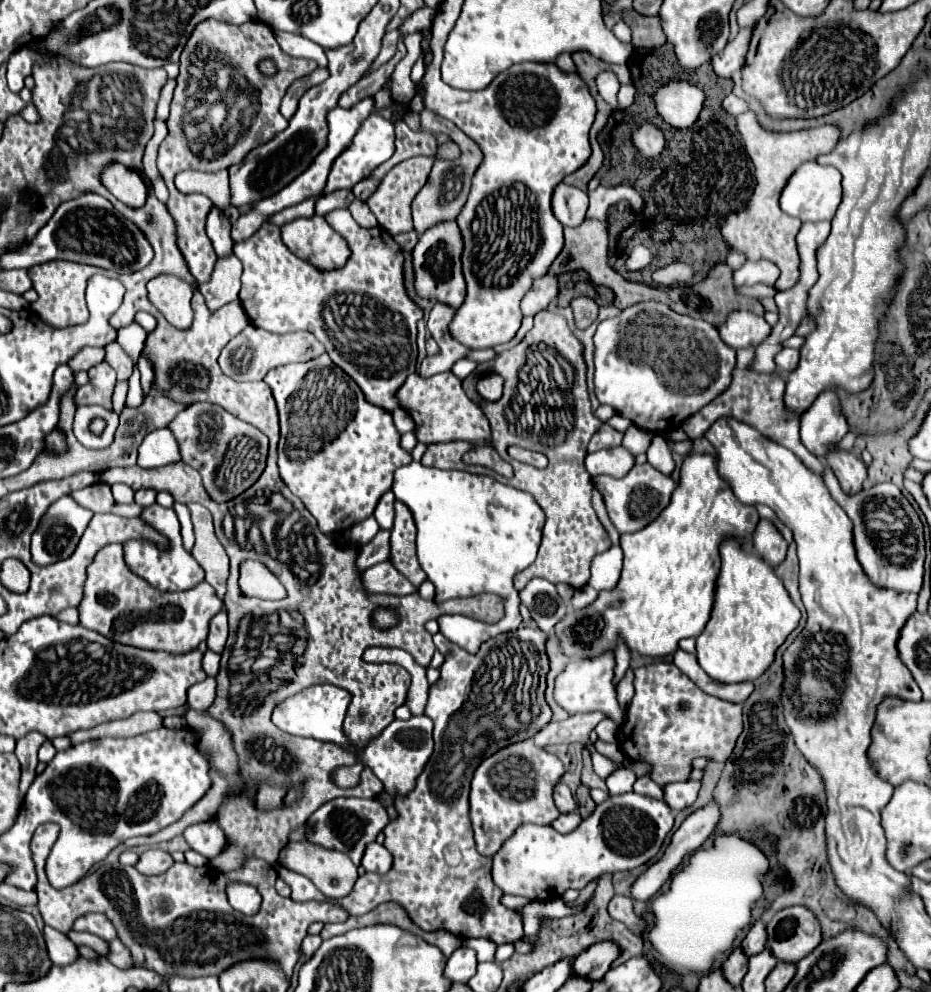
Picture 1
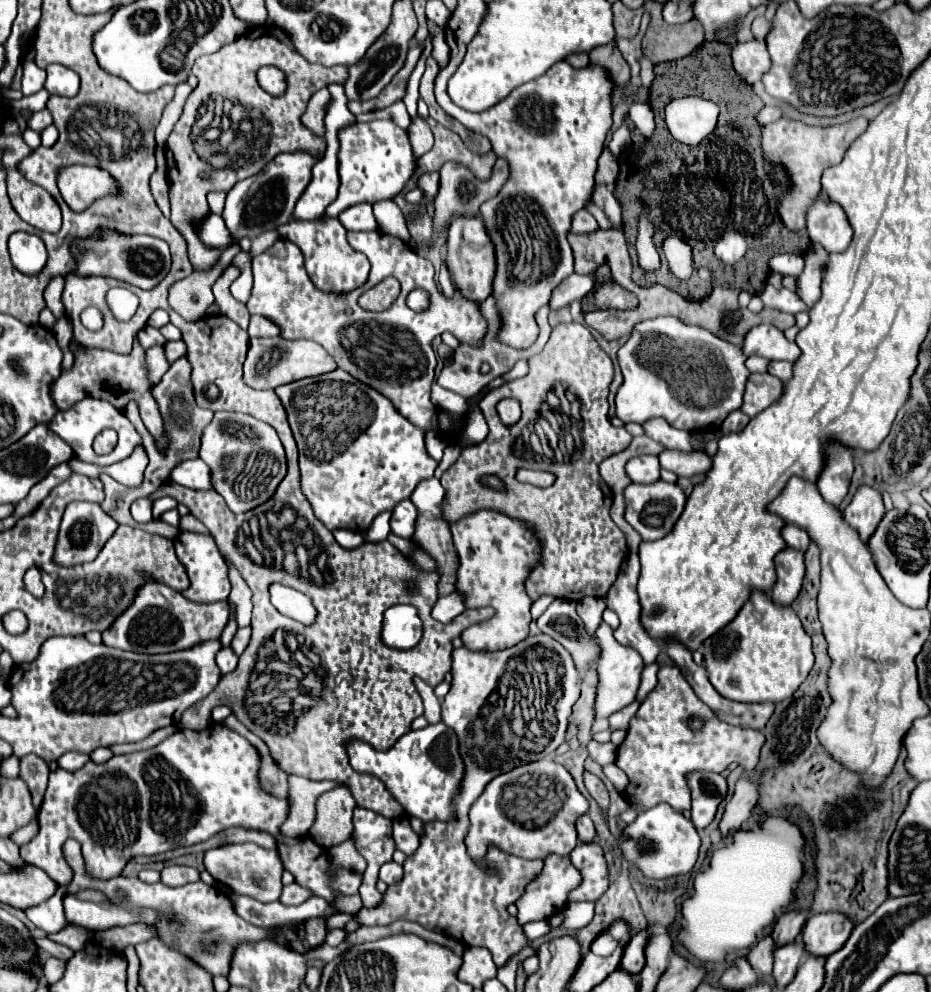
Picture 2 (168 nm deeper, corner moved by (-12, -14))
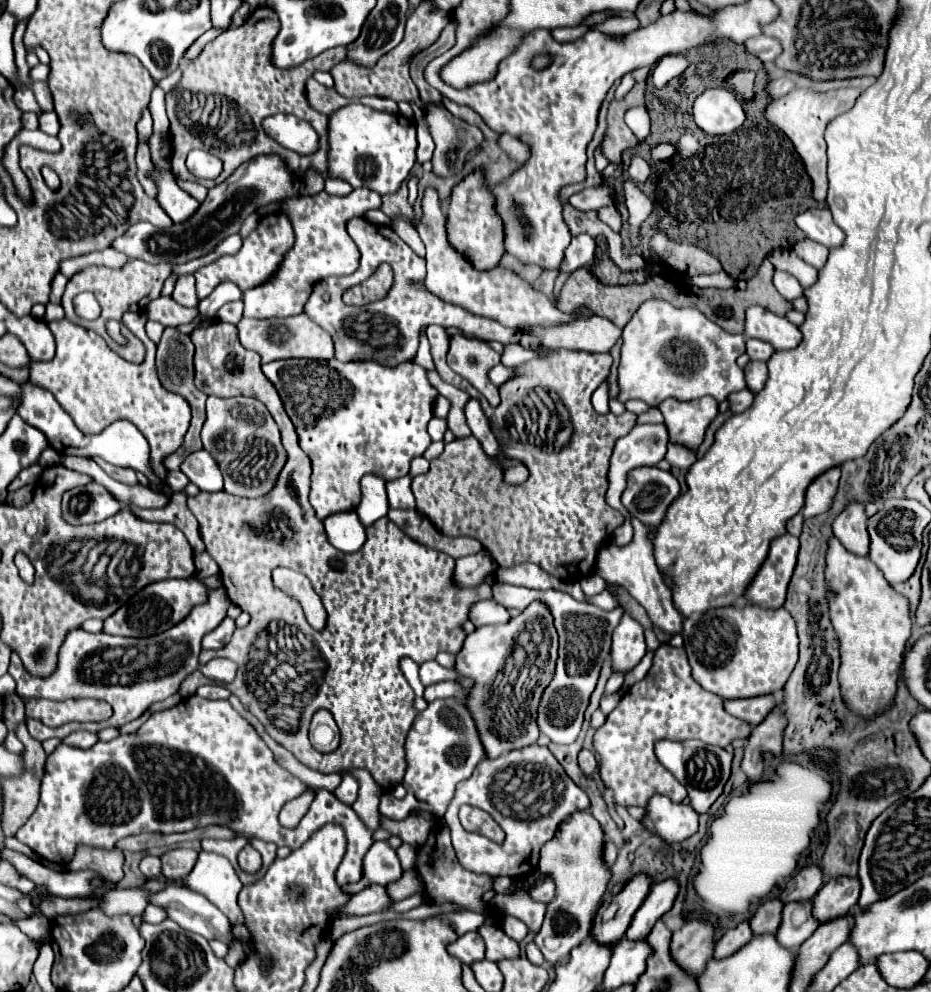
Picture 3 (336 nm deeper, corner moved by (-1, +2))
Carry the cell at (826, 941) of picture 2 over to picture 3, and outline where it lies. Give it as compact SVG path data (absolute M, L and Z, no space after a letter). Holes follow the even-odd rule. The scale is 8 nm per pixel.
M838 876L828 880L814 898L814 916L820 922L834 920L848 914L860 898L860 880L852 876Z

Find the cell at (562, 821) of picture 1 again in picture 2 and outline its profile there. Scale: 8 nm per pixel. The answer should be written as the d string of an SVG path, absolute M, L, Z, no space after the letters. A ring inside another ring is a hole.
M581 842L571 850L569 856L583 872L583 884L577 888L571 902L595 902L607 890L607 868L601 846L597 842Z

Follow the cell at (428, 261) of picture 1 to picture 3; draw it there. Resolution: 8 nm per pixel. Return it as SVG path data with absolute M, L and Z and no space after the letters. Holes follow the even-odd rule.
M474 170L460 184L456 184L452 188L450 206L448 206L448 236L450 236L452 246L456 246L458 252L468 256L468 260L480 270L498 266L500 258L506 254L506 250L504 250L504 222L496 212L494 194L484 184L482 170Z

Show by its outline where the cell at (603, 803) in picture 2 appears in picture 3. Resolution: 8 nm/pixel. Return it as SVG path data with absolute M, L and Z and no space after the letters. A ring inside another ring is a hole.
M582 748L580 754L578 754L578 764L580 764L582 772L584 772L586 776L590 776L590 774L596 770L596 756L594 756L594 752Z

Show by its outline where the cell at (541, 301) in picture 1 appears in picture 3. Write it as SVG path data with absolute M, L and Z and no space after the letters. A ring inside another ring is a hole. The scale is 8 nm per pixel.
M588 234L574 236L570 246L566 248L566 258L564 258L564 264L560 266L560 270L570 274L576 268L582 268L584 264L592 264L594 262L594 250L596 250L596 242L592 236L588 236Z

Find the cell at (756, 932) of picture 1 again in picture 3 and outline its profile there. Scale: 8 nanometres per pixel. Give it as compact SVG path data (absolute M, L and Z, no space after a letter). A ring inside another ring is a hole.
M804 866L800 868L792 880L786 884L786 888L782 890L780 896L784 896L786 902L792 902L792 900L808 900L808 898L814 898L816 892L822 888L824 884L824 874L822 874L822 868L820 866Z

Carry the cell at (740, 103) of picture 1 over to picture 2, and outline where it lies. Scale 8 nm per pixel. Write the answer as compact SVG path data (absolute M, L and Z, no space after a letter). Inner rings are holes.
M765 106L761 112L757 112L757 116L755 116L755 120L761 124L761 126L765 126L765 124L771 124L771 122L775 122L775 120L779 120L781 118L781 110L779 108L769 108L769 106Z

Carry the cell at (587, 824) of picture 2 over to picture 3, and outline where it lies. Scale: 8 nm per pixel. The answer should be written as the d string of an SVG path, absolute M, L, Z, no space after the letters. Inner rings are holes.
M584 810L568 816L560 824L556 838L550 842L550 848L544 848L540 852L540 864L548 866L548 868L540 868L540 872L548 874L554 880L556 896L552 902L548 902L544 924L536 934L534 942L542 950L544 958L552 964L566 958L568 952L576 948L576 944L584 942L584 938L590 934L594 914L612 878L612 868L602 858L604 842L606 842L604 830L600 822L588 810ZM548 850L558 850L558 858L554 858L554 854L548 856Z

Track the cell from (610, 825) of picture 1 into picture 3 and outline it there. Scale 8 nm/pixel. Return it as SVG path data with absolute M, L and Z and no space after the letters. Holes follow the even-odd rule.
M654 796L646 810L648 820L644 826L654 834L664 836L664 840L680 842L698 830L698 812L686 802L674 804L666 796Z

